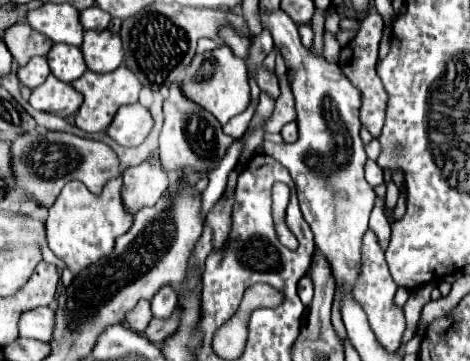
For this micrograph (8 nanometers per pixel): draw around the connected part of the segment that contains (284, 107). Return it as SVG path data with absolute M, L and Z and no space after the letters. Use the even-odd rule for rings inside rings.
M279 78L279 84L281 84L281 96L277 98L273 116L265 124L265 132L281 132L281 128L287 122L293 122L297 118L295 106L293 106L295 102L293 102L293 94L291 94L289 82L285 78Z

